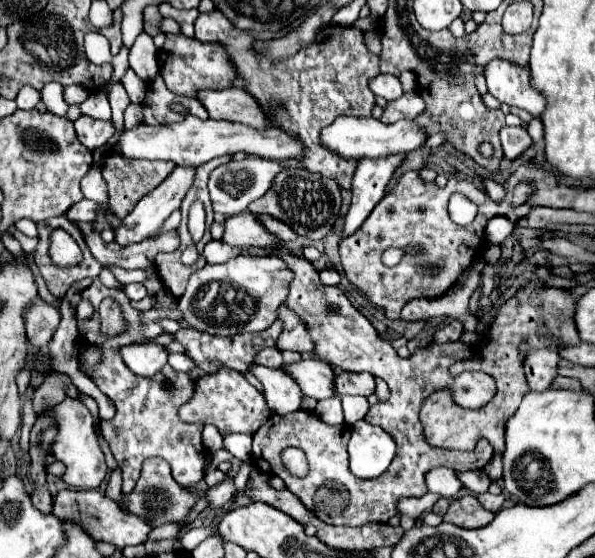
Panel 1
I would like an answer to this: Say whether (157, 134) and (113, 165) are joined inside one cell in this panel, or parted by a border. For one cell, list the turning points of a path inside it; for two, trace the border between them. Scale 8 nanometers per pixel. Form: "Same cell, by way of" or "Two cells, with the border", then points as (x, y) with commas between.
Two cells, with the border (100, 166), (102, 157), (105, 157), (109, 152), (119, 153), (119, 156), (124, 156), (127, 160), (138, 160), (139, 158), (169, 160)

